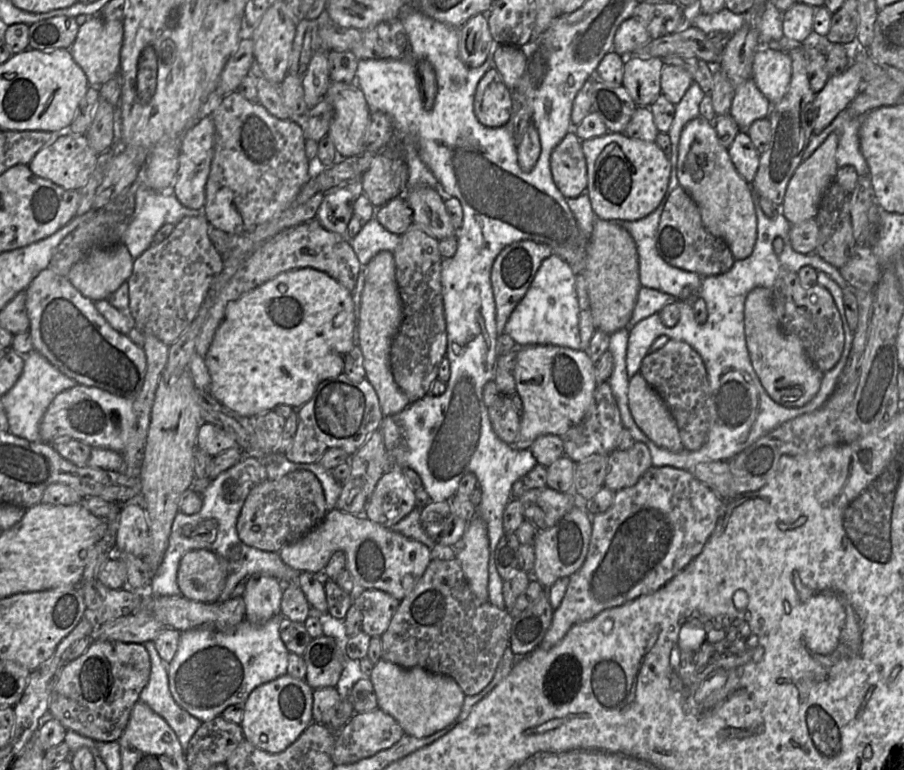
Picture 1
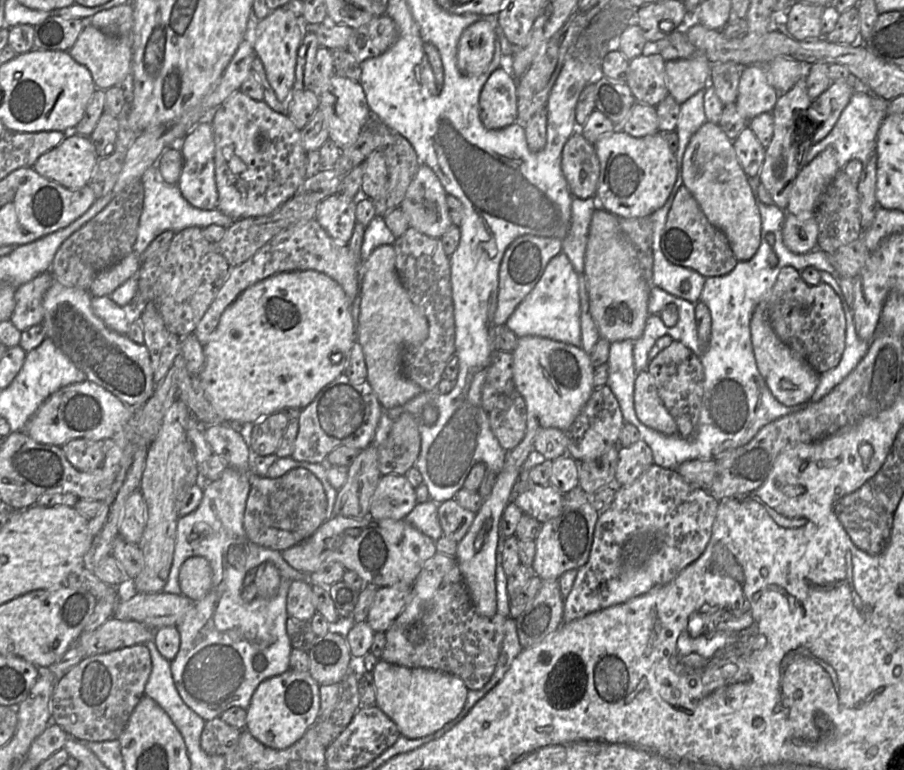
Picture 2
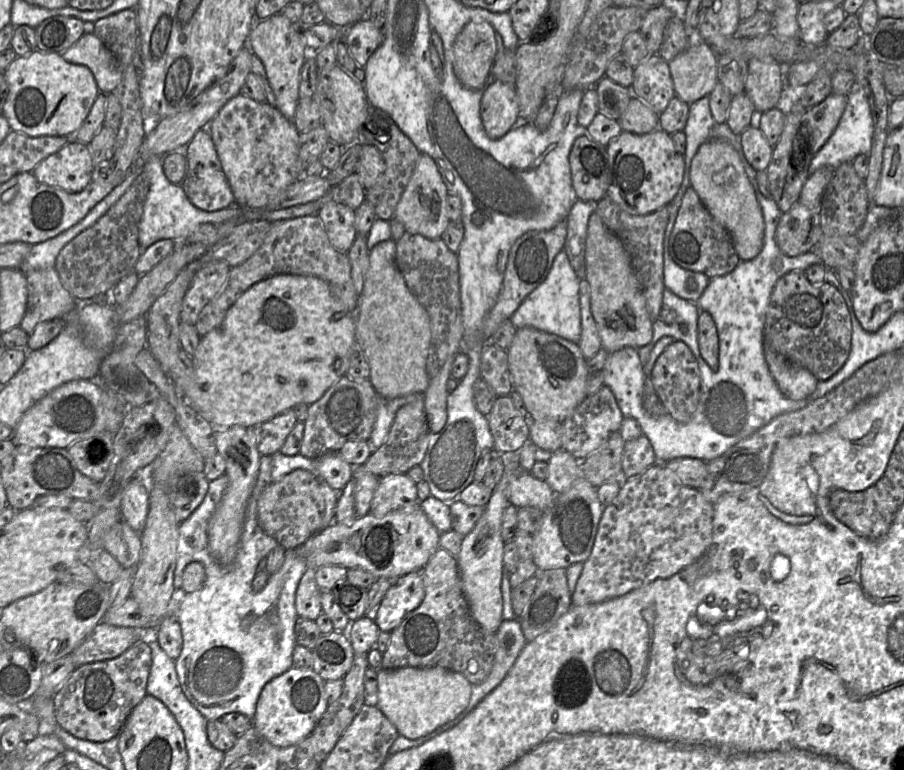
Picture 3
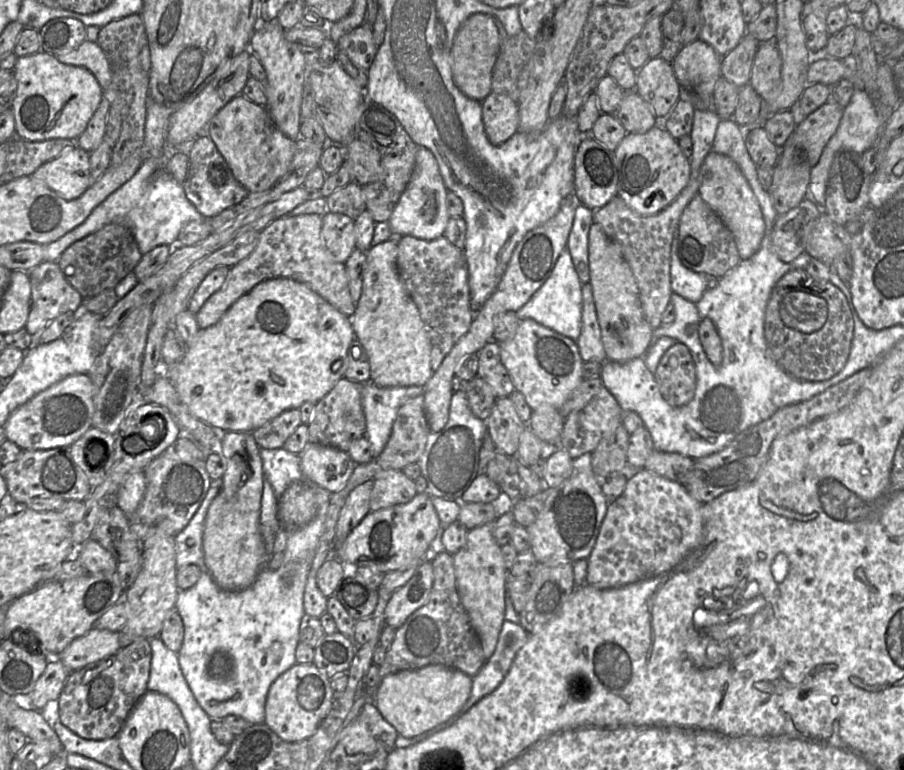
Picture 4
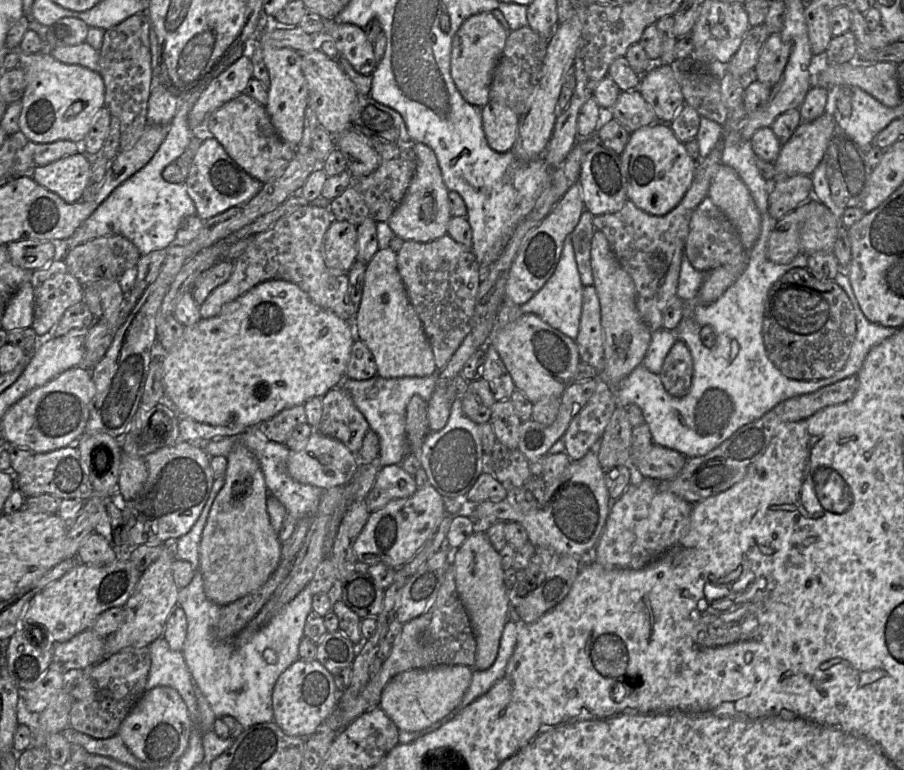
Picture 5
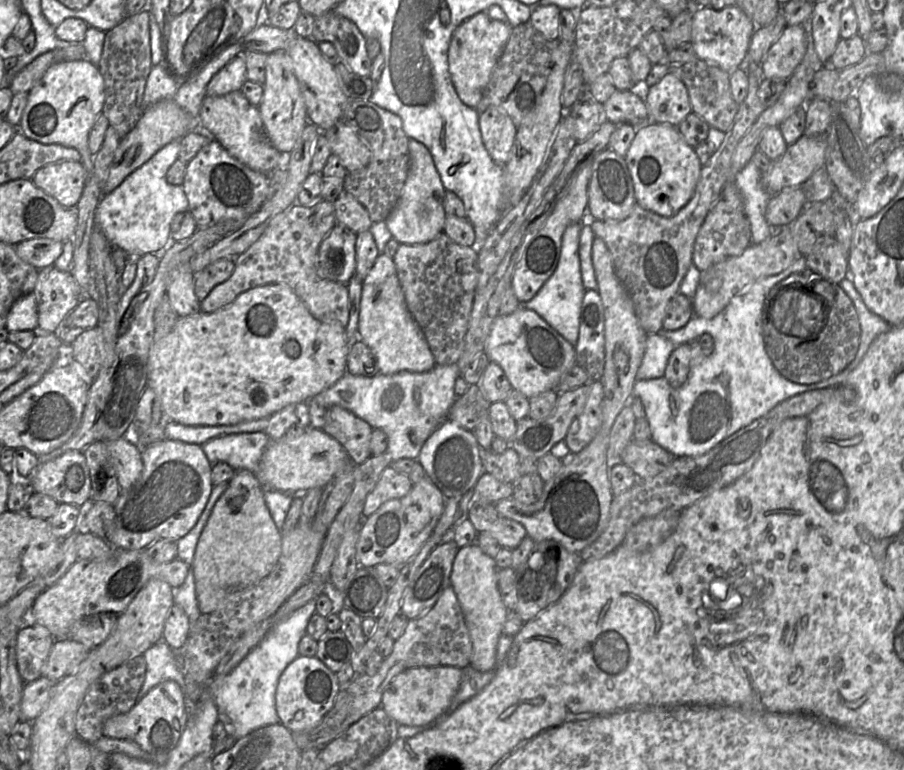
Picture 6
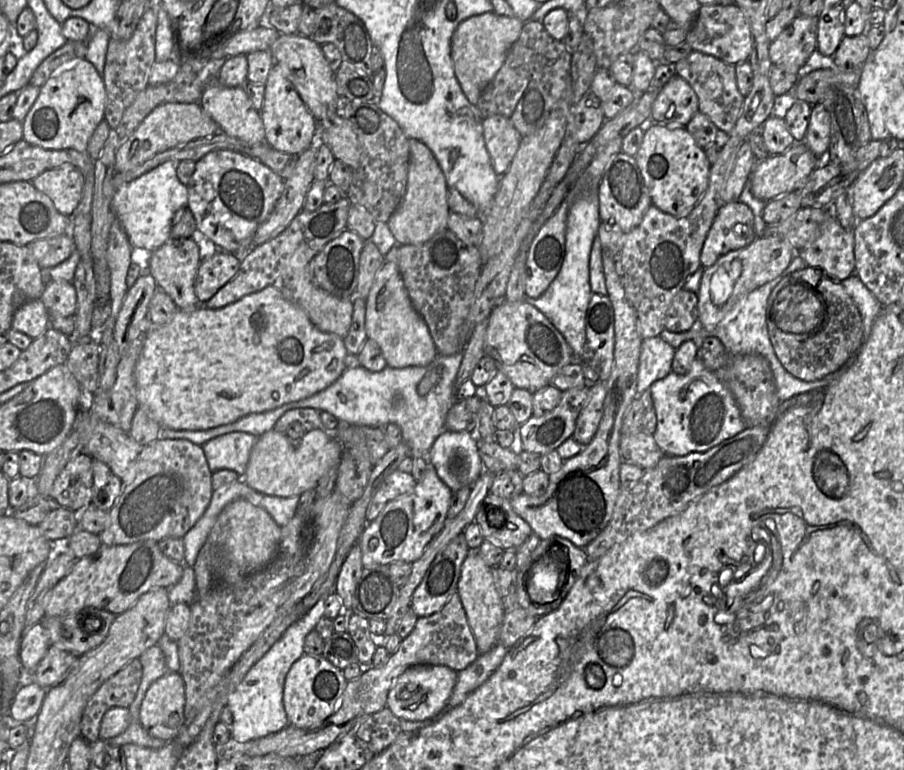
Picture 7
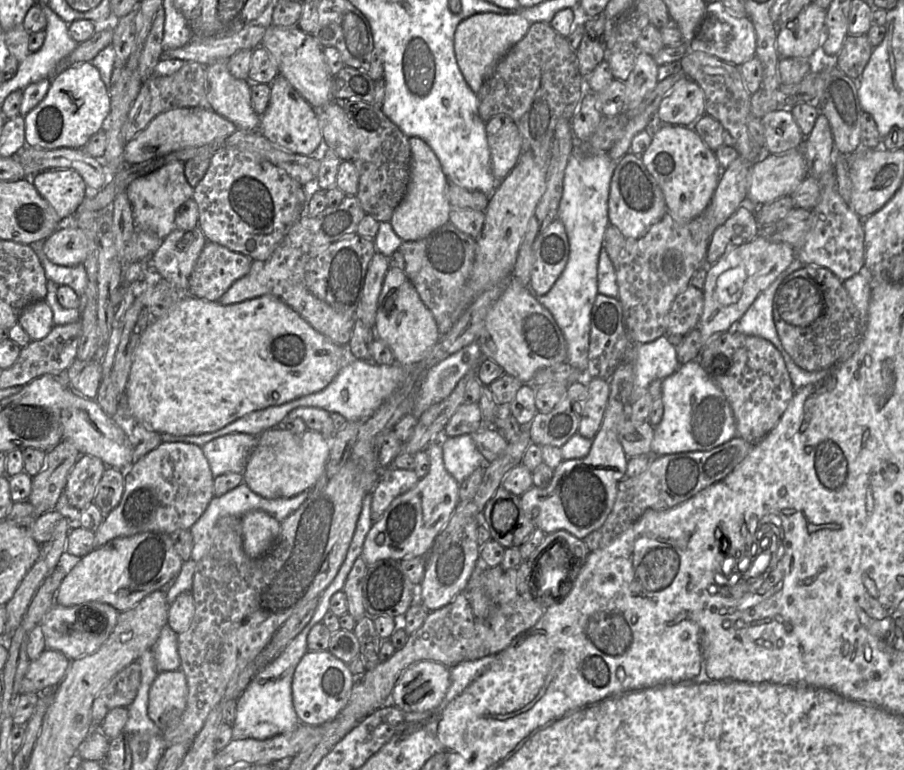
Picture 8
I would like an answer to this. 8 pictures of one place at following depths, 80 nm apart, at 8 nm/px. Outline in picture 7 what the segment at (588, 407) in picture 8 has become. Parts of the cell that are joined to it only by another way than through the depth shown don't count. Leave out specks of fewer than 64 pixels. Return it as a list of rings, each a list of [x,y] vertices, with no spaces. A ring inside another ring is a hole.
[[[598,382],[588,388],[587,400],[576,420],[572,438],[582,445],[587,445],[594,437],[601,418],[606,395],[604,382]]]

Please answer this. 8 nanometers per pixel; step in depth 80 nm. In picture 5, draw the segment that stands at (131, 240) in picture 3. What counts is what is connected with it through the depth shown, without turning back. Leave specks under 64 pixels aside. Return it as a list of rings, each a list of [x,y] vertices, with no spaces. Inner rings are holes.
[[[109,235],[91,239],[70,249],[63,260],[69,272],[85,286],[100,279],[119,279],[129,268],[137,265],[141,253],[122,235]]]

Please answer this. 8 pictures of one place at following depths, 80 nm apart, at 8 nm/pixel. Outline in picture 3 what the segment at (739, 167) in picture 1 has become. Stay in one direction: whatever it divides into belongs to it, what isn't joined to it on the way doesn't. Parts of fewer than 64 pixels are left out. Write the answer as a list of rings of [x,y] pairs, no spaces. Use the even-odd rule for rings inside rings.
[[[750,125],[741,135],[744,156],[758,172],[766,171],[773,154],[773,147],[757,125]]]

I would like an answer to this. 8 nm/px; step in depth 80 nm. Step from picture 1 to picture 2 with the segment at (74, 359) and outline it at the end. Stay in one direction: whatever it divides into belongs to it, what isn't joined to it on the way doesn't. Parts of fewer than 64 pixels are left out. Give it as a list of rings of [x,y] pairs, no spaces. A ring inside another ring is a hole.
[[[54,280],[43,297],[43,326],[46,338],[54,344],[81,370],[86,380],[93,382],[112,393],[131,409],[139,408],[153,395],[156,385],[153,380],[150,354],[144,344],[133,342],[127,335],[119,334],[109,329],[93,312],[92,296],[87,290],[67,287]]]

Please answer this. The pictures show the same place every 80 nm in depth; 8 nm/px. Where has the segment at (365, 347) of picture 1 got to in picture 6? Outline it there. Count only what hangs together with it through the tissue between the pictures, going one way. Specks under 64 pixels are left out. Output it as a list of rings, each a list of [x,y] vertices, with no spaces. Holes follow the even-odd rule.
[[[383,252],[379,254],[363,280],[358,338],[375,355],[379,373],[385,375],[402,371],[423,373],[436,366],[424,333],[407,307],[393,258]]]

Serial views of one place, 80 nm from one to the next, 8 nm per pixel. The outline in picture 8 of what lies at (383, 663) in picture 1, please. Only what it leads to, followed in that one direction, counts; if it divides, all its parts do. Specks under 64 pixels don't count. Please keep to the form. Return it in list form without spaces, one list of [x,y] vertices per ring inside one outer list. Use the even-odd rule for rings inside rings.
[[[434,661],[409,666],[398,678],[391,703],[403,712],[434,711],[450,687],[450,668]]]

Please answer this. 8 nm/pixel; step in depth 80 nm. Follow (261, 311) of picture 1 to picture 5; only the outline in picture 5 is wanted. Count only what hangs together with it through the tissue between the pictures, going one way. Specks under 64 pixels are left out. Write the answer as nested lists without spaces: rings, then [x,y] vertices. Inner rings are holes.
[[[267,280],[250,289],[237,299],[225,304],[220,313],[209,319],[202,319],[194,325],[184,327],[183,335],[168,352],[160,354],[162,382],[165,400],[182,417],[211,426],[257,428],[258,425],[279,412],[303,405],[313,397],[323,397],[337,387],[346,377],[346,367],[350,360],[351,348],[355,341],[352,321],[346,321],[336,314],[317,306],[297,285],[284,280]]]

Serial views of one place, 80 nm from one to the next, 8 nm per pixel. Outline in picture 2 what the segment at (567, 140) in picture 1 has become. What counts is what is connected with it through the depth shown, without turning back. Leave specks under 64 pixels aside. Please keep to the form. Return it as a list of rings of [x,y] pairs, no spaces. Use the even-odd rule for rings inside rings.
[[[576,131],[565,143],[561,169],[574,198],[595,197],[600,176],[600,163],[594,144]]]

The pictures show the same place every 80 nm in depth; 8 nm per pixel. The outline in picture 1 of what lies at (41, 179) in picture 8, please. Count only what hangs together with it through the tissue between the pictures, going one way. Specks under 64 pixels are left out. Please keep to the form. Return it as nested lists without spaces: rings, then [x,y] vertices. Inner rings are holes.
[[[69,134],[60,136],[43,147],[27,166],[35,175],[50,180],[66,190],[80,190],[93,173],[97,158],[98,154],[91,148],[86,135]]]

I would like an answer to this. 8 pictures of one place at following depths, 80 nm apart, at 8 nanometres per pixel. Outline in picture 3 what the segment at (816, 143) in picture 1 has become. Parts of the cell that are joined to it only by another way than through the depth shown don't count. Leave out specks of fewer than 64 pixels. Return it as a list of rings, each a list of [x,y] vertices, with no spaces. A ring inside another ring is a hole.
[[[862,88],[851,91],[847,96],[847,105],[833,134],[824,146],[812,157],[809,176],[820,168],[838,168],[846,162],[852,162],[859,155],[869,155],[873,142],[874,122],[867,96]]]

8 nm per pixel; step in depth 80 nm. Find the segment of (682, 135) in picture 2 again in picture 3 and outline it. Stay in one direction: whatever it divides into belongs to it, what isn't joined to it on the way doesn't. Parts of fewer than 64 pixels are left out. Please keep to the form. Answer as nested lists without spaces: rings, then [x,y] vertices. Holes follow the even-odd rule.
[[[703,97],[689,105],[689,116],[683,131],[686,135],[685,168],[690,168],[699,147],[711,138],[715,124],[708,97]]]

